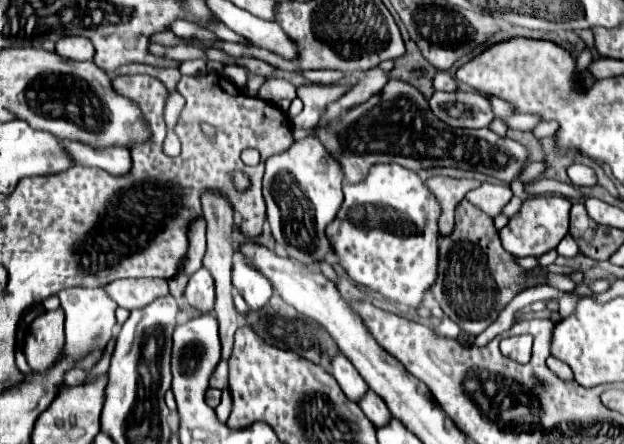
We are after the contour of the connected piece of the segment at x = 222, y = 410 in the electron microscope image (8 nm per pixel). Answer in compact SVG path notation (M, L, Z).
M224 390L222 392L222 402L216 408L216 416L218 416L218 420L226 422L228 420L228 414L230 414L230 392Z

